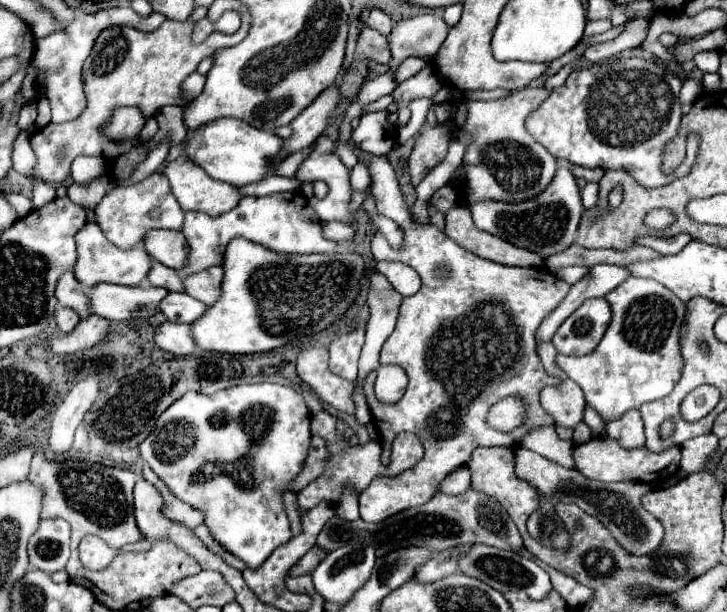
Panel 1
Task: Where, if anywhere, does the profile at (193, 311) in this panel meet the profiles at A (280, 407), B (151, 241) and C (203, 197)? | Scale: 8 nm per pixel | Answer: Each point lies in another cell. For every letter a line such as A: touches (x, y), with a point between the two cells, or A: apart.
A: apart
B: apart
C: apart

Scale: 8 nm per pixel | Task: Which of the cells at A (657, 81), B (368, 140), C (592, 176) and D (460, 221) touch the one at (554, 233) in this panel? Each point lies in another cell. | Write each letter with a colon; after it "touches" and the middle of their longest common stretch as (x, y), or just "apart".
A: touches (565, 162)
B: apart
C: touches (572, 172)
D: touches (497, 234)

